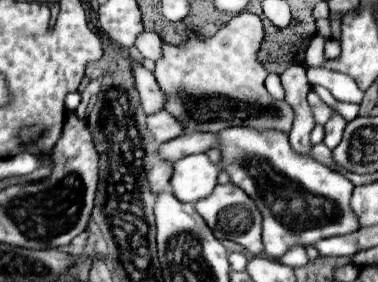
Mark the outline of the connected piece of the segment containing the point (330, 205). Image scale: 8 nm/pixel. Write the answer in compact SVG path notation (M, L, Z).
M226 128L218 132L220 136L220 170L226 170L230 180L240 186L260 208L262 214L262 242L264 252L268 258L278 260L288 248L292 246L310 246L312 242L336 234L348 234L358 230L358 220L350 208L350 196L354 184L342 176L340 172L330 170L328 166L312 160L310 156L300 156L288 144L288 134L280 130L264 130L258 132L256 128Z

